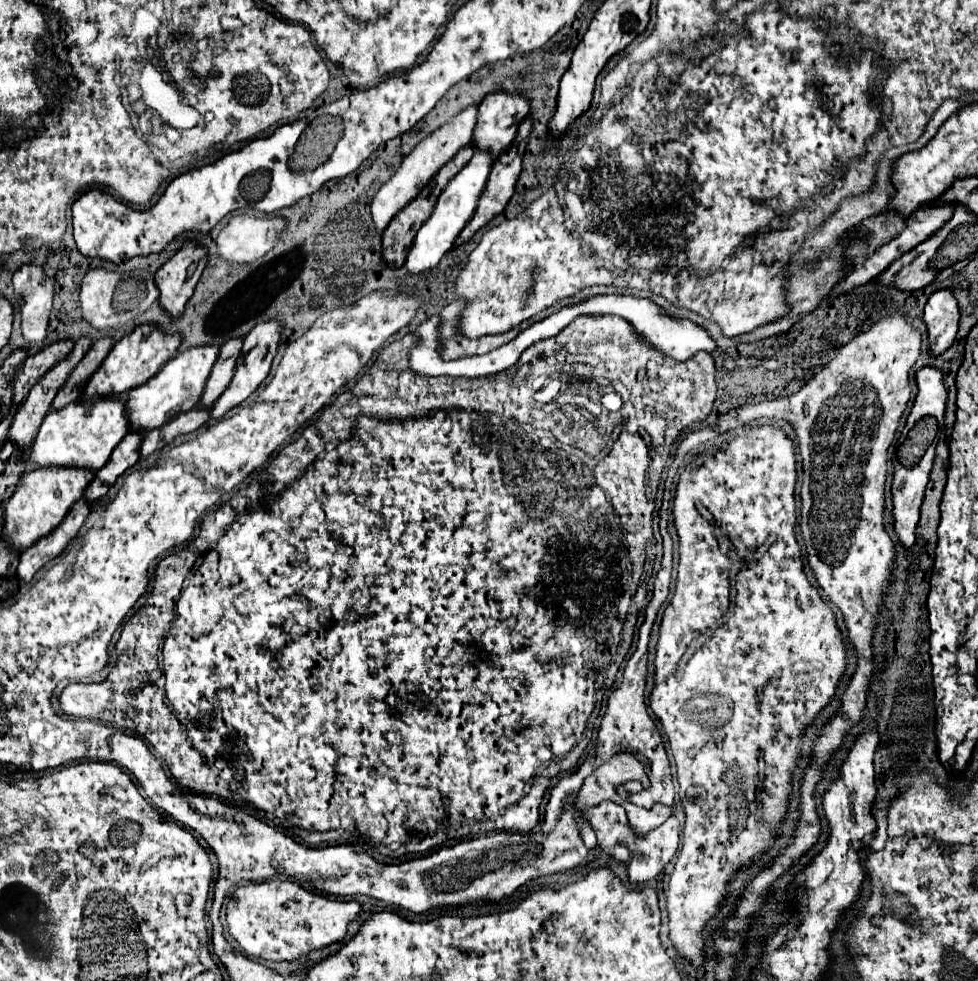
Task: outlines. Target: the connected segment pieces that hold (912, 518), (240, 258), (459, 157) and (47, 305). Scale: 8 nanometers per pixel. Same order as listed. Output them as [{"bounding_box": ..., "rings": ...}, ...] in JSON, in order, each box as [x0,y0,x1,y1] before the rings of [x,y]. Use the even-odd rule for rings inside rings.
[{"bounding_box":[893,440,935,547],"rings":[[[935,440],[925,451],[921,461],[913,467],[905,467],[898,461],[894,462],[893,473],[893,517],[895,531],[905,547],[915,543],[915,527],[919,521],[919,509],[925,497],[925,489],[929,483],[929,473],[933,469],[935,459]]]},{"bounding_box":[217,215,285,263],"rings":[[[235,215],[217,237],[217,251],[229,263],[249,263],[263,257],[279,241],[285,219]]]},{"bounding_box":[383,141,475,267],"rings":[[[471,141],[471,143],[465,145],[447,165],[443,165],[443,167],[439,169],[439,173],[427,183],[427,187],[425,187],[401,213],[397,213],[397,217],[393,217],[393,221],[387,225],[387,229],[385,229],[385,233],[383,233],[383,257],[385,257],[387,265],[393,265],[393,267],[403,265],[403,259],[407,257],[407,253],[409,253],[409,249],[411,249],[411,245],[413,245],[413,239],[415,239],[419,227],[429,219],[429,215],[431,215],[431,211],[433,211],[433,207],[435,207],[435,203],[437,203],[437,197],[439,197],[441,191],[447,187],[447,183],[453,179],[453,175],[457,175],[457,173],[465,167],[465,163],[473,157],[473,153],[475,153],[475,147],[473,147],[473,141]]]},{"bounding_box":[13,265,53,343],"rings":[[[23,265],[15,275],[13,275],[13,287],[15,287],[15,293],[17,297],[23,301],[21,305],[21,317],[23,317],[23,323],[21,323],[21,329],[23,329],[23,337],[31,343],[37,343],[37,341],[43,341],[45,335],[47,335],[47,325],[49,325],[49,313],[51,313],[51,307],[53,307],[53,283],[51,279],[45,275],[43,267],[39,265]]]}]

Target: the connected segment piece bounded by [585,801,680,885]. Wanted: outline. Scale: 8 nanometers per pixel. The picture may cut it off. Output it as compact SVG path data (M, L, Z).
M603 801L603 803L587 809L585 811L585 819L593 827L597 839L599 839L599 847L603 851L609 857L617 859L617 861L627 861L629 863L629 881L635 883L635 885L641 885L641 883L647 883L647 881L655 879L661 873L661 871L657 871L657 867L663 869L679 850L680 829L675 817L669 817L667 819L669 823L657 827L655 831L649 831L645 837L633 835L631 825L629 825L627 815L625 815L625 809L621 805L615 805L613 801Z

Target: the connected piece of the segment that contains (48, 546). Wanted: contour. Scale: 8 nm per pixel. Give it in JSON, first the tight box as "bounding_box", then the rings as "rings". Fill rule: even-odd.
{"bounding_box":[17,497,91,581],"rings":[[[81,497],[65,515],[65,519],[57,525],[57,529],[53,529],[47,537],[41,537],[39,541],[35,541],[29,549],[25,549],[21,553],[19,559],[19,567],[17,567],[17,575],[23,581],[31,581],[33,575],[51,559],[55,559],[57,555],[61,555],[61,551],[67,547],[67,543],[77,535],[77,531],[81,529],[81,525],[85,523],[87,515],[91,511],[91,505],[85,497]]]}

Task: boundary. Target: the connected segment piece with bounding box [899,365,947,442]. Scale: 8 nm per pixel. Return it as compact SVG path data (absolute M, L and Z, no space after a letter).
M925 365L917 371L917 387L919 393L915 397L913 409L907 418L901 432L899 442L903 442L913 426L925 416L935 416L944 419L947 401L947 387L943 385L943 371L931 365Z

